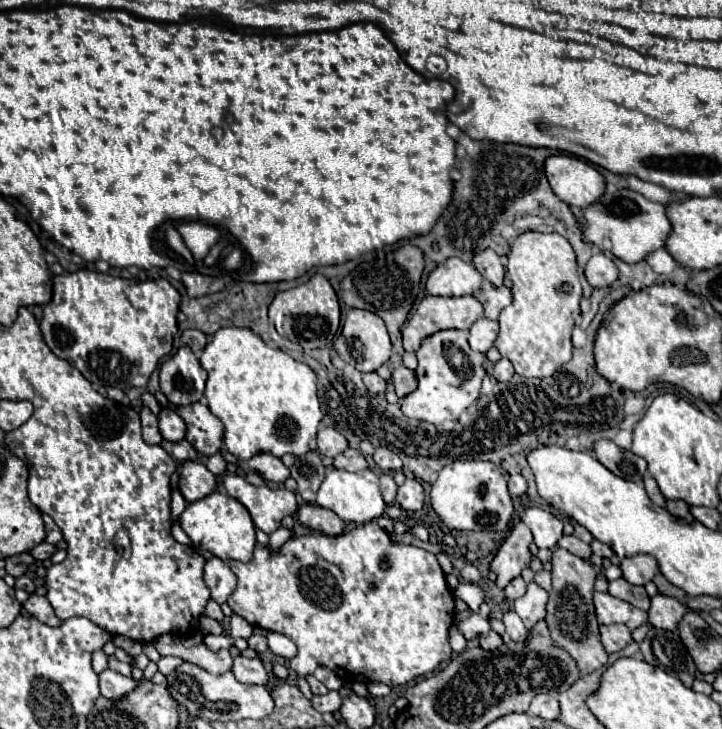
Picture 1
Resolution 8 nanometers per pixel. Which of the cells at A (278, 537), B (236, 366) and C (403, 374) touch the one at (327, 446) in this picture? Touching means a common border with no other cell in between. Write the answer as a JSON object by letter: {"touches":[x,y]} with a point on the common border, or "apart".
{"A":"apart","B":{"touches":[316,434]},"C":"apart"}

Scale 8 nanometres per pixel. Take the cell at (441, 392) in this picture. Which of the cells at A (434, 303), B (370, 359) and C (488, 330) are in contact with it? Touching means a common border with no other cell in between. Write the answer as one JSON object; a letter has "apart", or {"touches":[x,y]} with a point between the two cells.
{"A":{"touches":[439,331]},"B":"apart","C":{"touches":[477,351]}}

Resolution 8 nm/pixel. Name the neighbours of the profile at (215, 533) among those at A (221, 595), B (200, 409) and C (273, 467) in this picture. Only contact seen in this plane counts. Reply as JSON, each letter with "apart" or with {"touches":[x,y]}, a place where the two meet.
{"A":{"touches":[220,558]},"B":"apart","C":"apart"}

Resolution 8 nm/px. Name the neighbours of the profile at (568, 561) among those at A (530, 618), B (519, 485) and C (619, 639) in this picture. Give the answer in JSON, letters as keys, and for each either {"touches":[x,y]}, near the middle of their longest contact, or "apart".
{"A":{"touches":[546,605]},"B":"apart","C":{"touches":[602,642]}}

